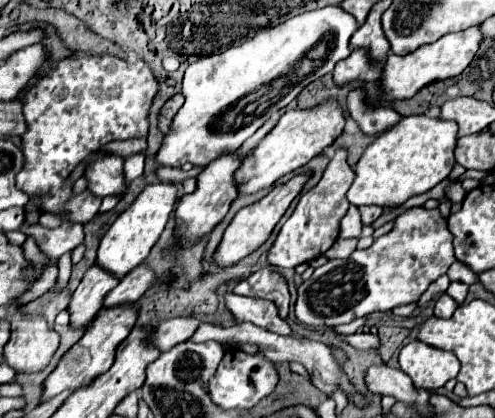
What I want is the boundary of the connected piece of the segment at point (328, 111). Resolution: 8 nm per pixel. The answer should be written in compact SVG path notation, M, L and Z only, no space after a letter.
M328 101L322 103L314 109L296 109L296 111L286 111L276 127L258 143L256 149L250 151L250 155L244 157L242 165L238 167L234 179L238 183L238 193L240 195L252 195L260 189L272 187L278 179L284 175L296 171L298 167L306 165L312 157L320 155L324 147L328 147L344 129L344 115L338 103Z

